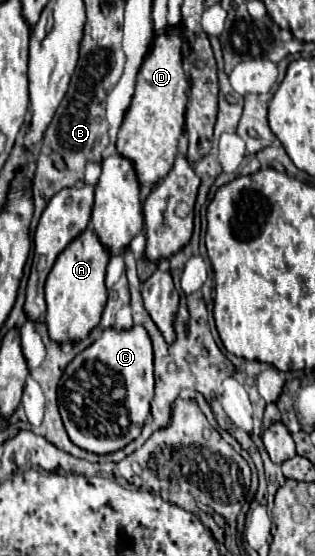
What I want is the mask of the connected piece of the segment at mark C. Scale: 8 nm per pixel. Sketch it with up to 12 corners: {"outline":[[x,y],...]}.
{"outline":[[108,327],[64,369],[72,443],[104,455],[150,413],[152,341]]}

